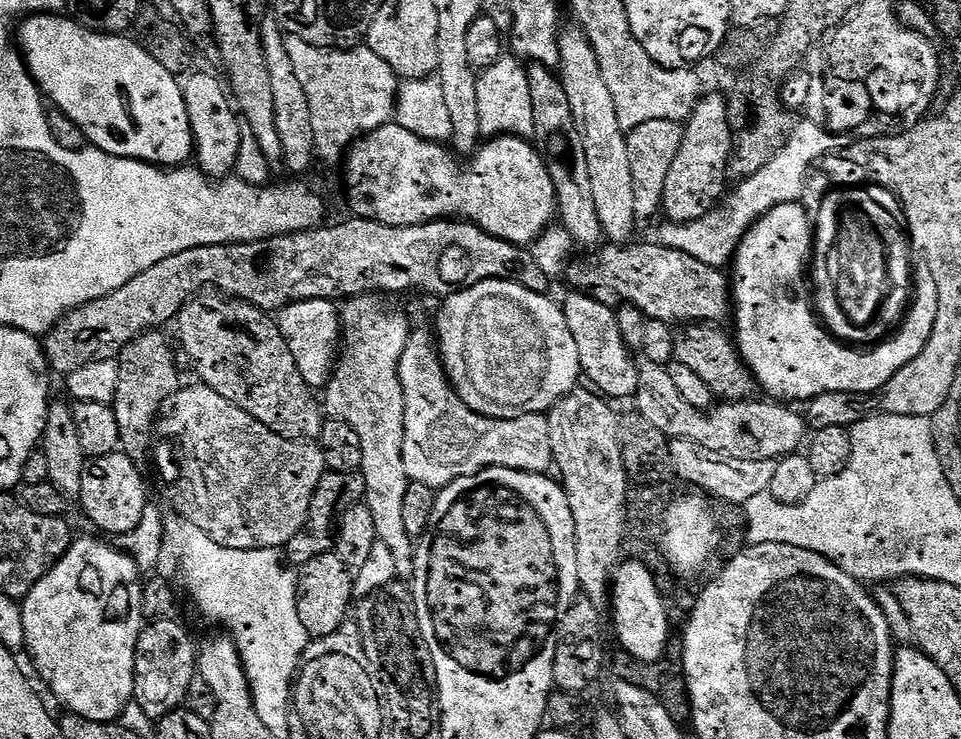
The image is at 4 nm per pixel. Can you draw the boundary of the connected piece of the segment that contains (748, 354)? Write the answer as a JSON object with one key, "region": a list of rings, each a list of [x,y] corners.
{"region":[[[803,203],[779,204],[764,213],[751,228],[745,232],[734,253],[736,273],[730,276],[730,296],[734,301],[734,316],[736,312],[736,334],[734,343],[744,365],[752,373],[759,391],[765,397],[776,402],[807,402],[818,394],[835,392],[837,394],[853,394],[852,392],[879,393],[890,378],[902,366],[906,366],[925,349],[930,334],[933,333],[934,320],[937,318],[938,292],[931,277],[922,274],[918,286],[913,289],[909,314],[894,339],[885,339],[877,343],[871,350],[861,350],[849,346],[831,335],[818,319],[813,305],[807,299],[796,296],[796,283],[805,279],[806,265],[812,255],[814,243],[814,224],[810,212],[803,208]]]}

